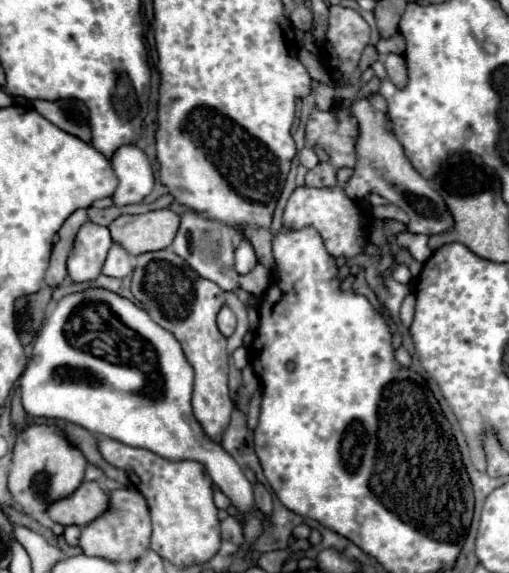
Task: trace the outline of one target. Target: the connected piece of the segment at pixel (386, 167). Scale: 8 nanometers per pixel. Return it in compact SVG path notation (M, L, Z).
M372 94L368 98L354 100L350 104L350 114L358 122L358 138L354 146L356 154L356 166L350 180L344 184L344 192L352 200L362 200L368 194L378 194L386 198L390 204L402 208L410 216L408 232L412 234L438 234L452 228L452 216L448 216L448 208L442 200L442 196L430 186L426 178L422 178L410 160L404 154L404 148L400 146L396 134L388 130L388 102L384 96Z

